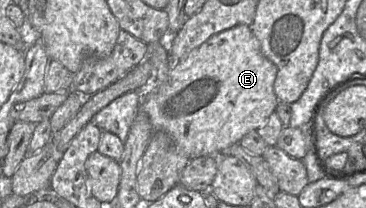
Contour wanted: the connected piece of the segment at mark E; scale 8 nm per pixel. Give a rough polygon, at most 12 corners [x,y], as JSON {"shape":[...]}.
{"shape":[[251,27],[211,36],[145,88],[189,159],[265,125],[277,66]]}

